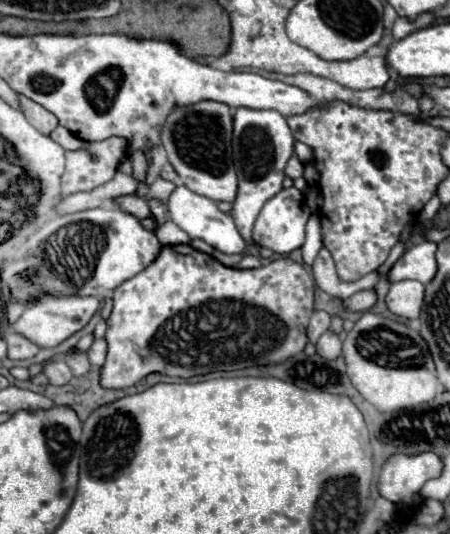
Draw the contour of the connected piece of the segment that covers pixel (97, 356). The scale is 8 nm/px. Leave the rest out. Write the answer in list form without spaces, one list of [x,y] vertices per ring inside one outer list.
[[[95,339],[91,349],[87,351],[87,355],[89,355],[91,365],[101,367],[105,363],[105,357],[107,357],[107,343],[105,343],[105,339]]]

